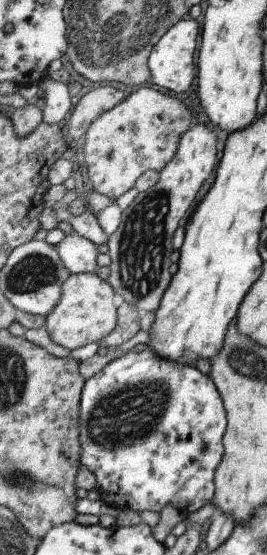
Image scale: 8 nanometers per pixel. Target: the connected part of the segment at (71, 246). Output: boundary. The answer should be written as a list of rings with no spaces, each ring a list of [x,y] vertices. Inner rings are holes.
[[[75,232],[65,235],[64,239],[55,245],[55,249],[70,275],[93,273],[100,255],[95,244]]]

